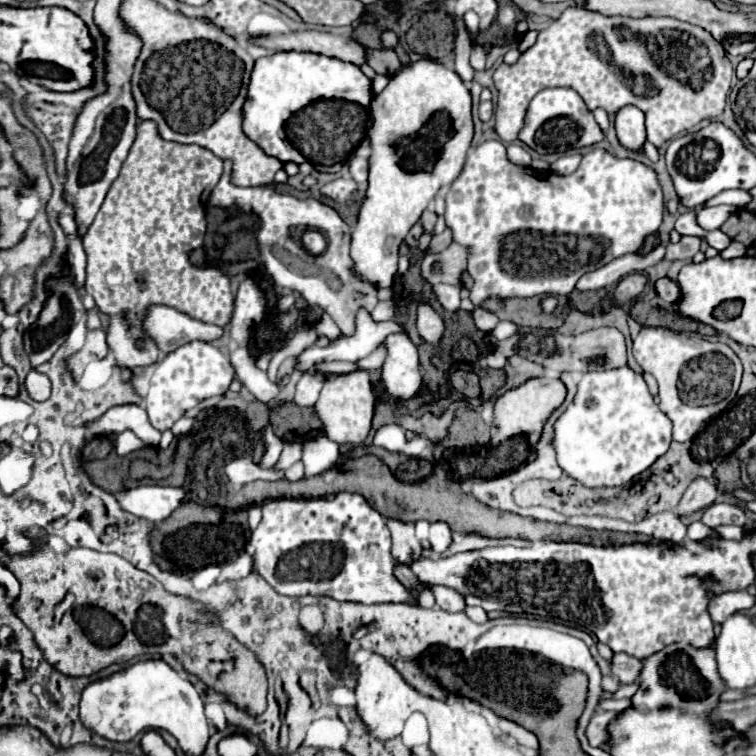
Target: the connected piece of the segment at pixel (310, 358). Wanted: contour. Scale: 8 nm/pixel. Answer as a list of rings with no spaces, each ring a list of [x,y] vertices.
[[[361,308],[355,316],[355,332],[351,336],[339,336],[331,340],[327,346],[311,346],[305,352],[297,356],[295,370],[305,372],[307,368],[333,362],[333,360],[345,360],[345,362],[357,362],[365,356],[369,356],[389,334],[393,332],[405,332],[403,326],[395,320],[387,322],[375,322],[371,314]]]

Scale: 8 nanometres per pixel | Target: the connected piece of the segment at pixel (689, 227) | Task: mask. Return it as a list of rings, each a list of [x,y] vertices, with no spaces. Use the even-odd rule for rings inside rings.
[[[685,212],[677,218],[675,222],[675,230],[681,234],[681,236],[699,236],[699,238],[705,238],[705,230],[697,224],[695,220],[695,212]]]

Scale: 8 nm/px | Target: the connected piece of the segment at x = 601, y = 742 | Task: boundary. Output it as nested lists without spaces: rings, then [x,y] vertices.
[[[599,710],[599,712],[595,712],[593,716],[591,716],[591,720],[589,720],[589,726],[587,726],[587,730],[585,730],[585,736],[587,736],[587,740],[589,740],[589,744],[591,746],[605,746],[605,742],[607,742],[607,724],[615,718],[617,714],[613,714],[613,712],[603,712],[603,710]]]

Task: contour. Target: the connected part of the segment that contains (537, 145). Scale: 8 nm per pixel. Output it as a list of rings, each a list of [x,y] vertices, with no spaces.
[[[547,88],[539,92],[525,116],[525,124],[519,132],[519,140],[523,140],[529,148],[537,150],[539,154],[551,154],[551,152],[565,152],[571,148],[581,148],[581,146],[591,146],[601,142],[605,136],[599,128],[599,124],[593,118],[593,112],[585,106],[583,98],[571,90],[571,88]]]

